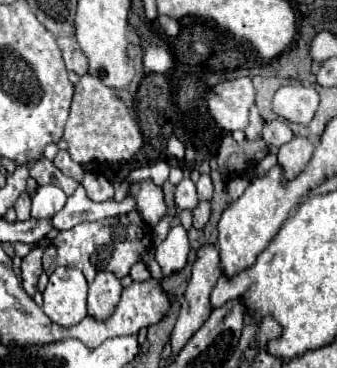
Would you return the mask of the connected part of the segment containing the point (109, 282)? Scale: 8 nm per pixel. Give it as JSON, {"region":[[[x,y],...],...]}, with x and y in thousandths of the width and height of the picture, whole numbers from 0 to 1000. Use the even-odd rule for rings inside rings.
{"region":[[[294,739],[264,777],[264,859],[312,870],[335,853],[359,810],[359,766],[329,739]]]}

